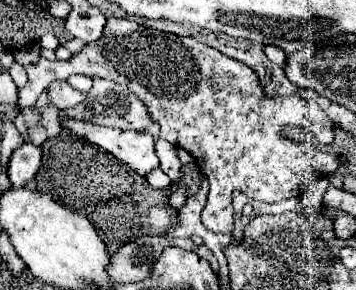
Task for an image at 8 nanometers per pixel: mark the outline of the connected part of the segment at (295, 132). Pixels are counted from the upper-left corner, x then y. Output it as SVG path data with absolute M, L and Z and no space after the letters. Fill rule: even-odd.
M109 18L107 20L107 24L105 24L105 28L103 28L103 36L99 38L99 40L95 40L95 42L89 42L87 46L83 46L81 48L81 52L77 52L75 56L71 56L67 62L59 62L59 60L53 60L53 62L49 62L49 60L45 60L45 58L41 58L35 66L29 66L27 68L27 76L29 76L29 80L27 80L27 84L23 86L23 88L19 88L19 108L23 110L23 108L27 108L27 106L33 106L35 102L37 102L37 98L39 98L39 94L51 84L51 82L55 82L55 80L67 80L71 74L83 74L83 76L89 76L89 78L105 78L105 80L113 80L113 82L119 82L119 84L125 84L133 94L137 94L143 102L145 102L145 106L149 108L149 112L153 114L153 120L155 122L159 122L159 126L161 126L161 132L159 132L159 138L163 138L163 140L167 140L167 142L171 142L171 144L175 144L175 146L179 146L179 148L183 148L183 150L187 150L193 158L195 158L195 162L199 164L199 168L201 168L201 172L209 178L209 186L211 186L211 190L209 190L209 200L207 200L207 206L203 208L203 212L201 212L201 222L209 228L209 230L213 230L213 232L217 232L217 234L229 234L231 238L233 238L233 242L235 242L235 236L233 236L233 214L229 214L231 212L231 194L235 192L235 190L241 190L241 192L245 192L247 196L251 196L251 198L259 198L259 200L265 200L265 202L279 202L279 200L287 200L287 198L297 198L297 208L299 203L299 197L307 188L309 188L309 184L311 184L311 178L313 180L319 180L319 178L323 178L323 176L327 176L329 172L331 172L331 160L335 158L333 154L329 154L329 152L325 152L325 148L327 148L327 144L331 144L333 142L333 122L327 118L327 114L313 102L313 100L305 100L305 98L301 98L301 96L281 96L281 98L267 98L265 94L263 94L263 90L261 90L261 86L259 86L259 82L257 82L257 76L253 74L253 70L251 68L247 68L245 64L239 64L237 60L233 60L233 58L227 58L227 56L223 56L221 52L217 52L217 50L213 50L213 48L209 48L209 46L205 46L205 44L201 44L201 42L197 42L195 38L189 38L189 36L175 36L175 34L167 34L167 32L159 32L159 30L151 30L151 28L145 28L145 26L141 26L141 24L137 24L137 22L133 22L133 20L127 20L127 18ZM305 134L307 136L311 136L311 144L309 142L305 142Z

